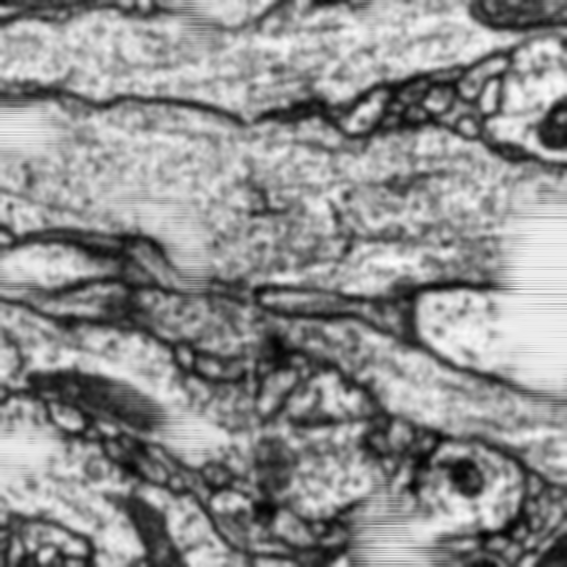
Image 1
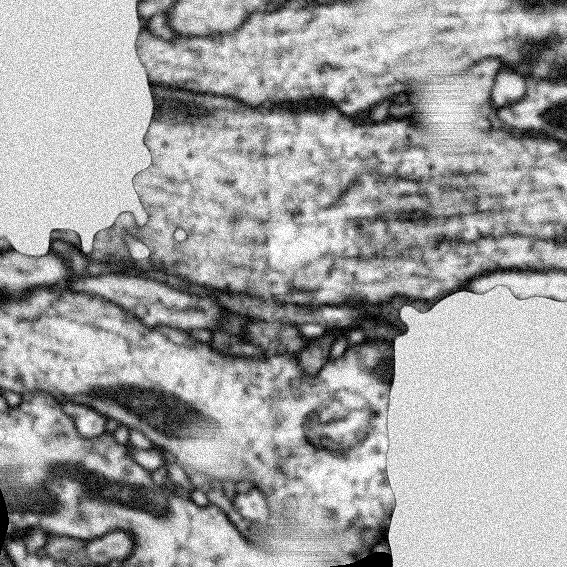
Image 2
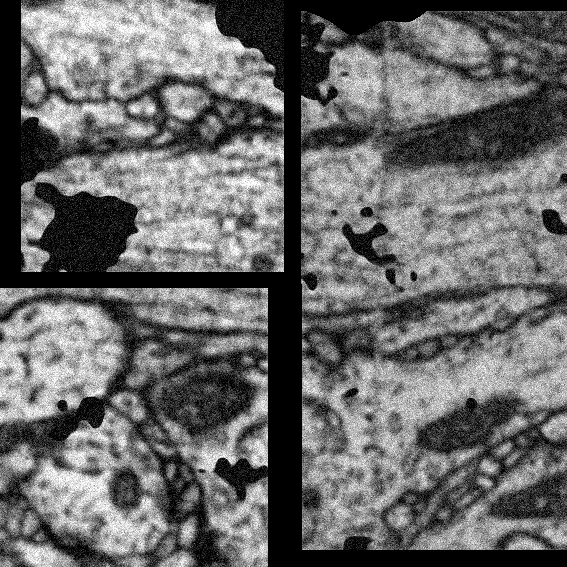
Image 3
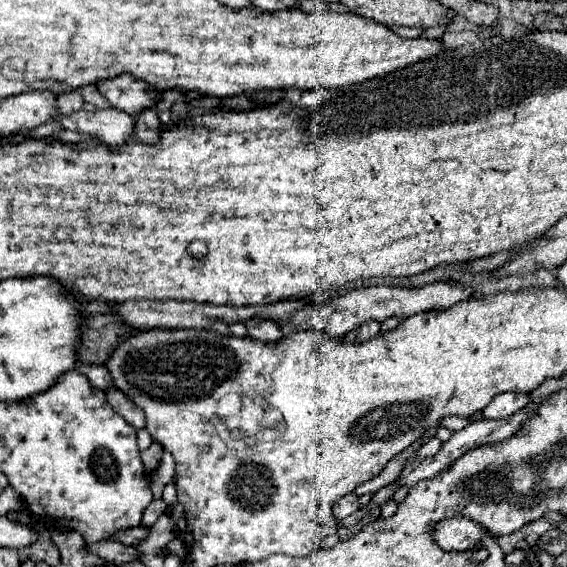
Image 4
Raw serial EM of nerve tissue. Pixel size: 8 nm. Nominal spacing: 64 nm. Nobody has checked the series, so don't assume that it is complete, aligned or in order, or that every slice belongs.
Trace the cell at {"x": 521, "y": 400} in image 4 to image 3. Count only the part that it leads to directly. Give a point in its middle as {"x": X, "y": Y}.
{"x": 557, "y": 430}

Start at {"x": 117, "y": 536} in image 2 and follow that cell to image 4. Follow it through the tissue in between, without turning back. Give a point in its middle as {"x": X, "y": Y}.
{"x": 460, "y": 534}

